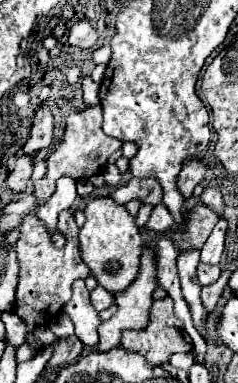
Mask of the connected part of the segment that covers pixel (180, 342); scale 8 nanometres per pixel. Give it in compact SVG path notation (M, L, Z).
M167 296L155 300L149 312L149 324L143 330L123 330L121 346L143 354L151 364L165 364L175 352L189 352L193 342L183 322L173 314L173 300Z

